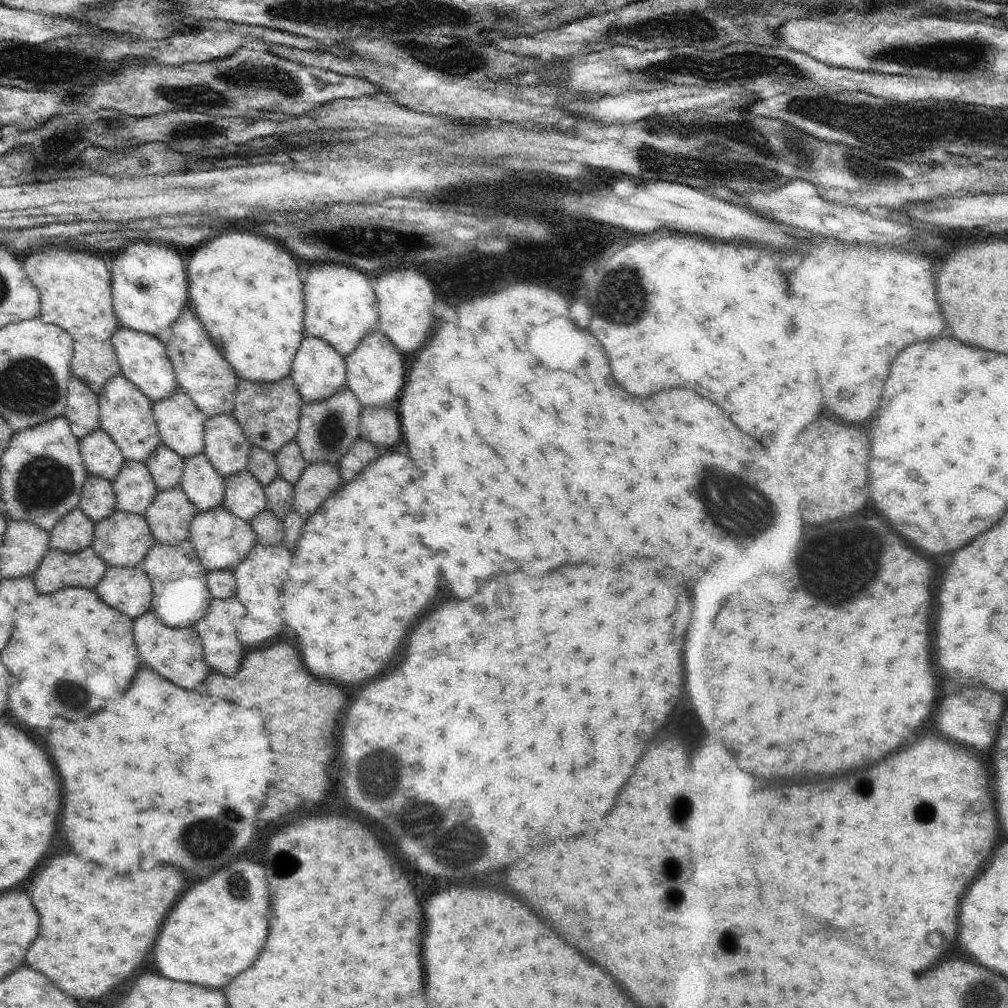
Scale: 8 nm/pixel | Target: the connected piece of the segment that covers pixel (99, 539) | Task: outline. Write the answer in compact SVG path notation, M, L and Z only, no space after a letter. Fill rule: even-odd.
M115 510L114 514L106 520L102 520L95 525L94 540L92 548L96 556L100 556L108 568L134 568L141 566L146 554L154 546L154 534L146 522L145 516L140 516L136 512L124 512L124 510Z

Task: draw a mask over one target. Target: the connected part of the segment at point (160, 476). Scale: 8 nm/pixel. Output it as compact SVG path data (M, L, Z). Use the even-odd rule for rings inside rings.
M160 444L145 462L158 491L166 491L181 484L184 459L178 452Z

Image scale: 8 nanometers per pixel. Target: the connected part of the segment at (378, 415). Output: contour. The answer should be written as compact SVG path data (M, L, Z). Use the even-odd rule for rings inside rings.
M389 406L386 408L363 408L360 412L359 437L370 440L378 450L392 448L402 440L400 418Z

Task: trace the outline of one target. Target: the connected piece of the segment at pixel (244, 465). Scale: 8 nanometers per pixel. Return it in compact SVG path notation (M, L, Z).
M218 414L205 422L203 452L222 478L248 470L252 448L233 414Z

